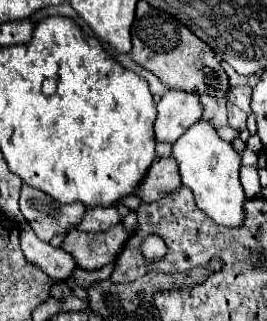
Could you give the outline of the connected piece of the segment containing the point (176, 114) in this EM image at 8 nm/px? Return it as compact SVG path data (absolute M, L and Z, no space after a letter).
M168 91L160 103L156 105L156 121L154 121L154 137L158 143L170 143L174 145L178 141L178 137L182 133L186 133L188 127L192 127L196 121L200 121L202 117L202 107L200 107L200 101L198 101L198 95L194 93L186 93L186 91Z

